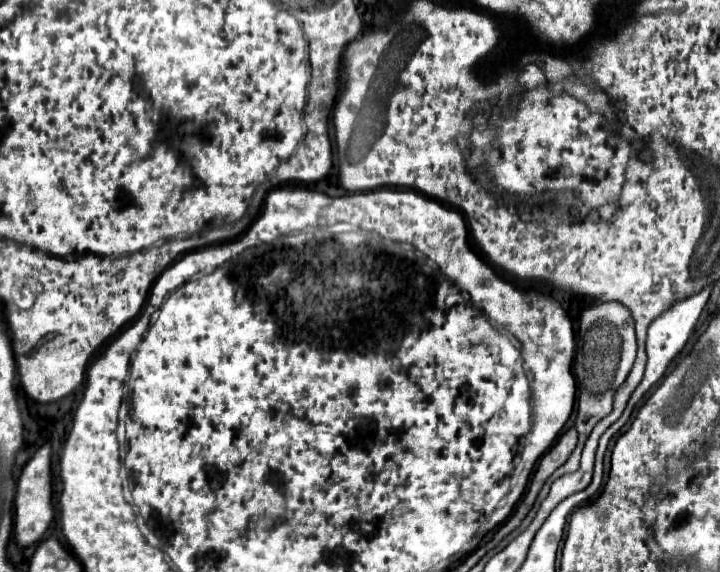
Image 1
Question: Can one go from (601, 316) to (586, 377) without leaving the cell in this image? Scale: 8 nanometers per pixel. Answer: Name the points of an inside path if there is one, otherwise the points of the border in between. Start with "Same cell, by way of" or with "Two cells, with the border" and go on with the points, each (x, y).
Same cell, by way of (588, 347)

